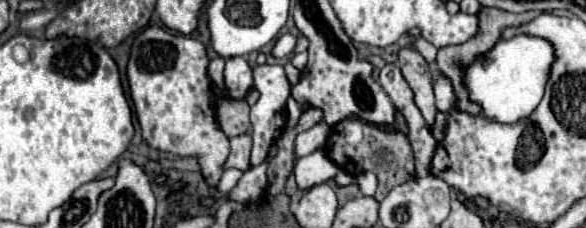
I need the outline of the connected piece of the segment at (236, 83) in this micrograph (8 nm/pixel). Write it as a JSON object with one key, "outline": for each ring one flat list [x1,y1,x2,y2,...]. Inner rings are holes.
{"outline":[[244,57,226,59,224,79,226,79,226,93,232,99,244,99,254,85,252,69]]}

